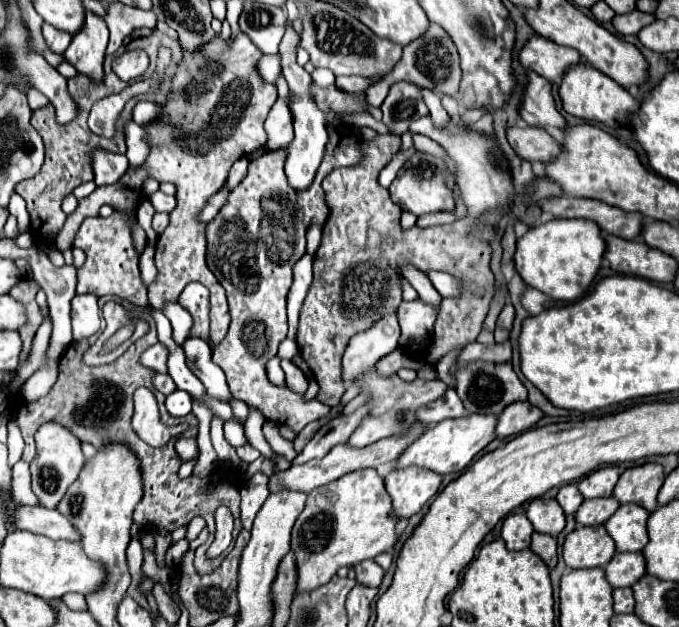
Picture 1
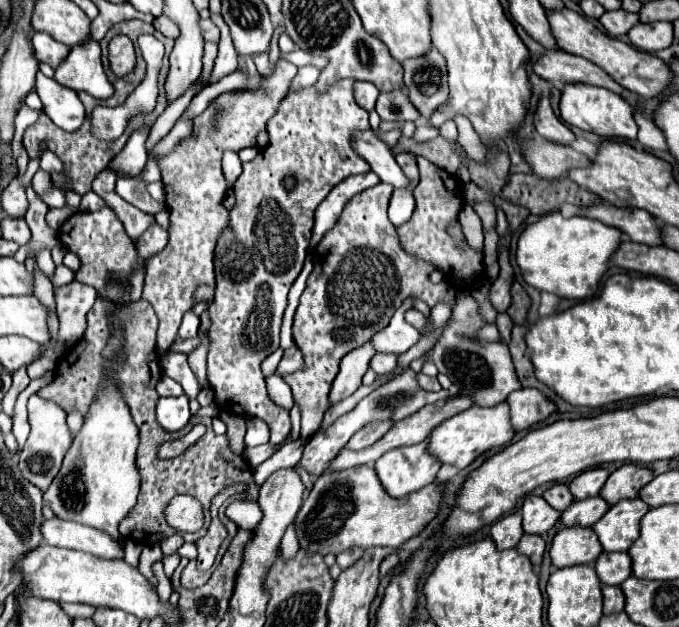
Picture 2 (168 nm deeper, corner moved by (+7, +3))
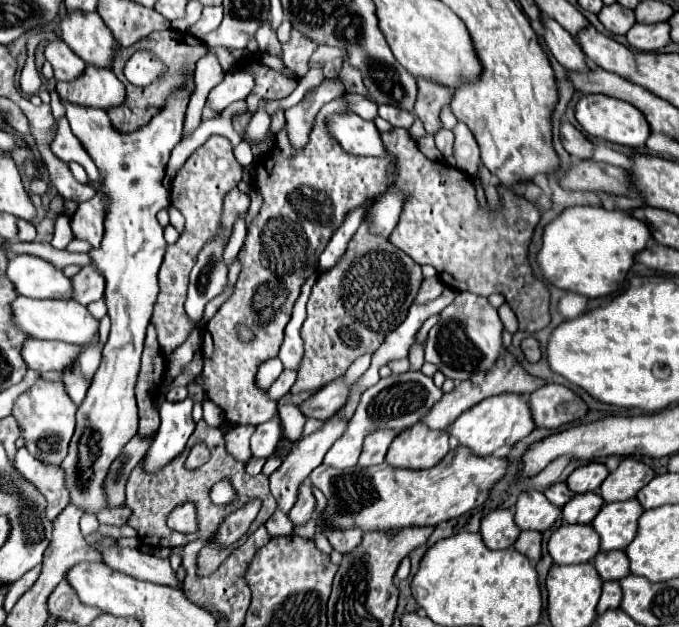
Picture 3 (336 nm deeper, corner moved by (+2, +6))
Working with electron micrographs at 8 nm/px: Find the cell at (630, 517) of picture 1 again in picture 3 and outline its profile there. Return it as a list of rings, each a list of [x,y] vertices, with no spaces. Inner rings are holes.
[[[637,499],[621,501],[621,503],[605,503],[597,517],[591,521],[593,529],[601,537],[601,549],[625,549],[637,531],[637,519],[641,517],[643,507]]]

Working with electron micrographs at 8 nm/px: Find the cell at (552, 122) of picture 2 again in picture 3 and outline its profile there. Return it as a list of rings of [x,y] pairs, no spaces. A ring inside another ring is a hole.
[[[569,121],[561,123],[561,143],[577,159],[591,159],[593,157],[595,145],[581,131],[577,131]]]

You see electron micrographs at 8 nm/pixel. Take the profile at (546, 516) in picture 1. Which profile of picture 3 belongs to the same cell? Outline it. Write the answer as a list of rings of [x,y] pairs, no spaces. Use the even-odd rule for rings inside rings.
[[[527,489],[517,497],[515,523],[519,529],[545,531],[561,515],[559,507],[553,507],[547,497],[537,489]]]

